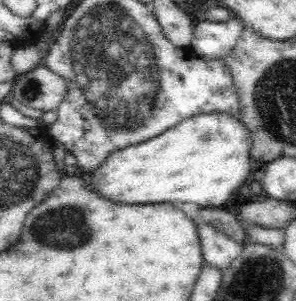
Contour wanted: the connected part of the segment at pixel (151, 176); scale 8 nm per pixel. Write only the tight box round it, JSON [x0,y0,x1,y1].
[85,111,254,208]

